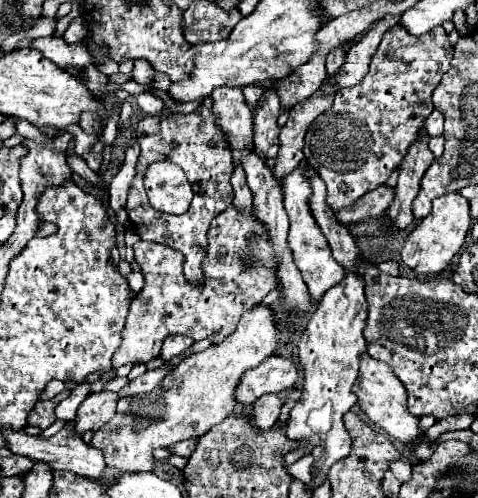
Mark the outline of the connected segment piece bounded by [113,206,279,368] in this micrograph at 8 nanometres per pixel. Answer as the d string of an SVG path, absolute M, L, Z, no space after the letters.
M229 206L223 214L219 214L219 218L215 218L215 222L211 222L211 230L207 236L209 236L209 250L207 250L207 262L205 262L207 282L203 286L187 286L187 282L183 278L183 254L179 254L177 250L157 244L157 242L145 242L145 240L139 240L133 246L137 264L143 268L145 286L135 298L135 314L127 316L127 324L123 330L123 342L121 342L119 350L115 352L113 368L119 368L121 364L137 364L137 362L147 364L151 358L159 356L163 340L171 334L189 336L193 340L207 338L213 344L219 344L233 332L233 328L237 326L237 322L245 310L259 304L273 288L277 288L277 284L279 284L277 256L275 256L267 226L255 218L253 210L241 212L235 206Z

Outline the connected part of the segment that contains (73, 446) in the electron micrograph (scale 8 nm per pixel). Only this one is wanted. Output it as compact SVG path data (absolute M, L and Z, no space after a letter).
M67 422L61 432L57 432L55 436L51 436L47 440L45 438L37 438L37 436L29 436L29 434L25 434L25 430L19 430L19 432L1 430L1 434L9 442L11 452L15 452L19 456L29 456L33 460L45 460L45 462L51 462L53 470L69 470L69 472L75 472L79 476L85 476L85 478L91 478L91 480L99 480L101 474L107 470L103 452L99 448L87 446L81 438L67 438L67 430L71 430L71 422Z

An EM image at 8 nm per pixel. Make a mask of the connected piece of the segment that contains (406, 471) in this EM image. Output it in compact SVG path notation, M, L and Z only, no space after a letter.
M401 456L401 458L397 458L395 462L389 464L389 470L395 474L397 480L401 480L401 482L409 480L409 476L411 476L411 462L409 462L407 456Z

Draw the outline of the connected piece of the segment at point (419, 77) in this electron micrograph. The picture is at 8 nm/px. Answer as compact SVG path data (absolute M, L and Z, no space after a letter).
M395 24L385 34L371 58L369 74L363 78L361 84L353 88L341 88L335 98L335 106L325 110L313 124L311 130L305 134L305 160L307 164L321 176L327 186L327 204L333 212L351 206L369 190L385 184L387 176L393 168L397 168L407 152L407 146L415 142L419 128L423 126L425 118L433 112L431 94L439 84L439 78L449 70L453 58L453 48L449 44L447 32L439 26L439 30L431 30L431 34L413 36L403 26Z

